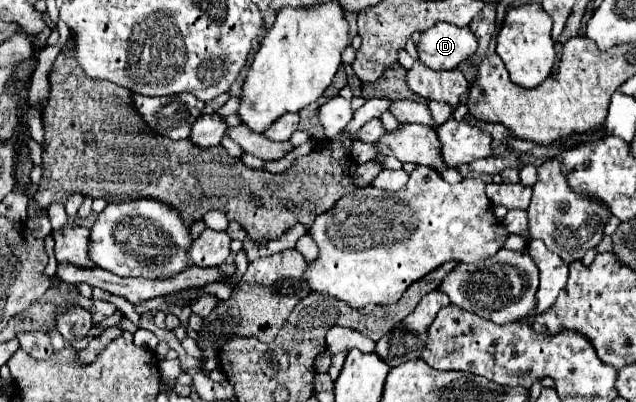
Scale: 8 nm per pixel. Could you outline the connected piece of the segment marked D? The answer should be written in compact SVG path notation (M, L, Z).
M437 23L421 35L419 61L431 69L455 69L477 51L477 37L469 27Z

